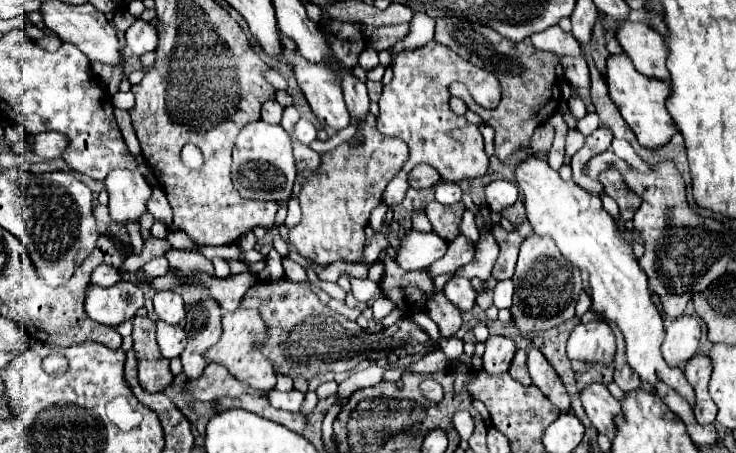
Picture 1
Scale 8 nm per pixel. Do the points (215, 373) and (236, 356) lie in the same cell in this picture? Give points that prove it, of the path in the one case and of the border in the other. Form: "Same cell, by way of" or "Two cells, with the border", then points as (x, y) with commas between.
Two cells, with the border (208, 362), (222, 364), (224, 367), (227, 367), (227, 370), (233, 376), (248, 382), (254, 389), (267, 393)

